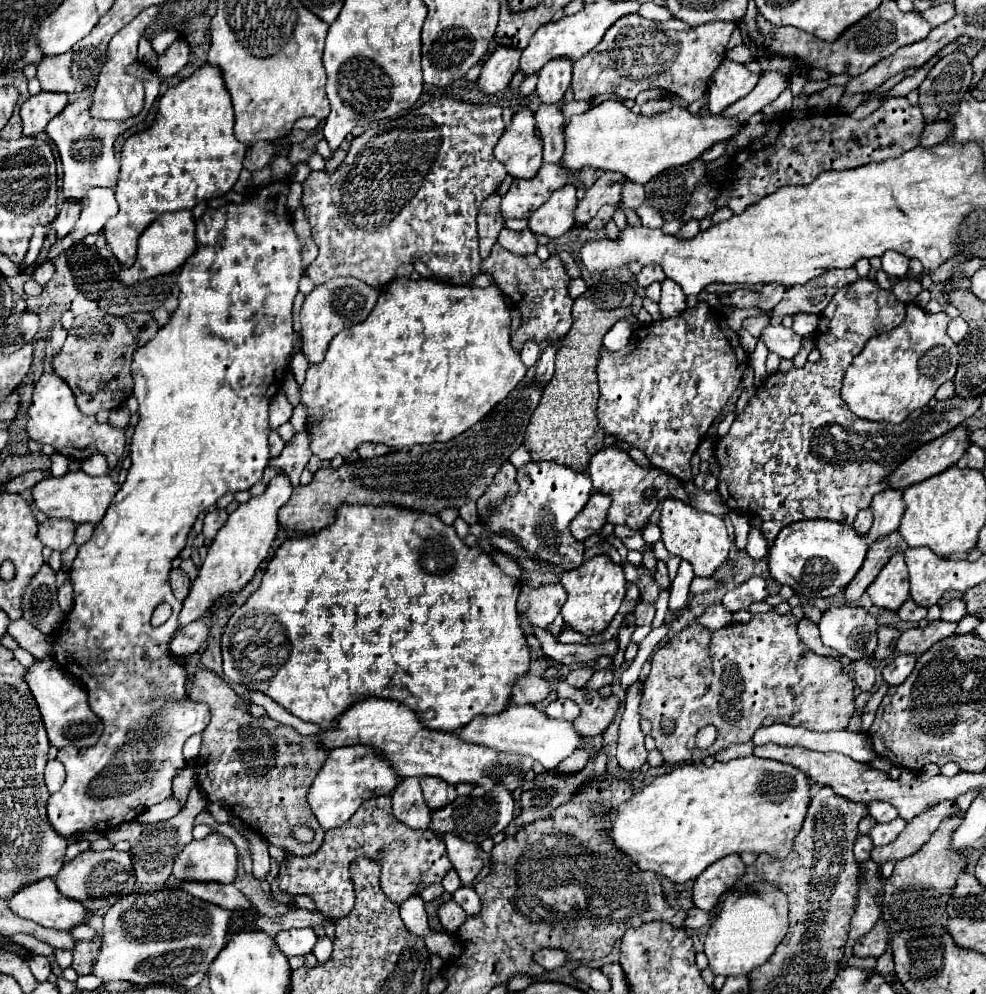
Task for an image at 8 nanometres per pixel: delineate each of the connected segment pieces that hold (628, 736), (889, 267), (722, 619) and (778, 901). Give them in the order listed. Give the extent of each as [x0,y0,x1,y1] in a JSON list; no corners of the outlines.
[[617,681,647,771],[883,251,909,277],[697,605,733,629],[705,889,789,975]]

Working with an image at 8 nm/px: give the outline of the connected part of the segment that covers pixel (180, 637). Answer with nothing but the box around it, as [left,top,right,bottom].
[171,621,209,657]

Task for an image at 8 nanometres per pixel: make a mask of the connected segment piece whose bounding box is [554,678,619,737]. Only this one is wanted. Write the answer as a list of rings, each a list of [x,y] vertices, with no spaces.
[[[557,678],[555,679],[555,690],[558,698],[561,698],[561,694],[569,694],[569,698],[581,709],[581,715],[573,721],[575,723],[575,729],[581,733],[581,735],[587,735],[587,737],[595,737],[595,735],[601,735],[609,723],[615,719],[617,711],[619,711],[619,699],[615,695],[603,699],[599,697],[597,691],[581,691],[571,687],[566,680]]]

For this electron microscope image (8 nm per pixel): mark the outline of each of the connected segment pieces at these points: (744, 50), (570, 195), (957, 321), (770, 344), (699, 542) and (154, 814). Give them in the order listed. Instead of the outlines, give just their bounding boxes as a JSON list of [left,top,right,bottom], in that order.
[[727,45,751,64],[527,185,575,237],[947,317,967,343],[761,325,803,359],[659,499,731,577],[135,797,179,825]]

